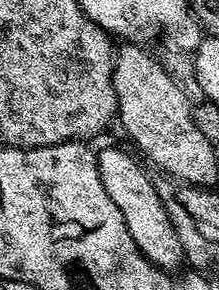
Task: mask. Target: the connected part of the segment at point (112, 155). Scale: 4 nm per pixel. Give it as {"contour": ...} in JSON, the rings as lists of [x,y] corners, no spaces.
{"contour":[[[106,146],[102,151],[99,149],[96,165],[100,184],[104,184],[104,192],[116,204],[116,208],[120,208],[120,216],[124,216],[124,224],[128,224],[128,232],[132,232],[132,240],[136,240],[142,255],[152,265],[174,272],[184,262],[180,236],[176,236],[176,228],[172,228],[172,220],[168,220],[164,204],[160,204],[160,196],[156,196],[155,179],[146,175],[147,167],[131,154],[118,146]]]}

